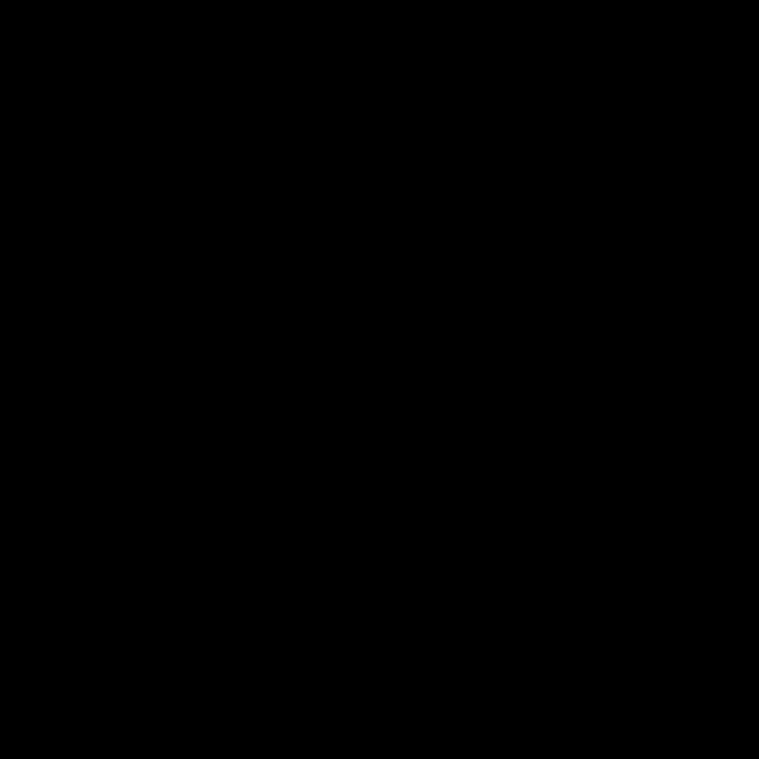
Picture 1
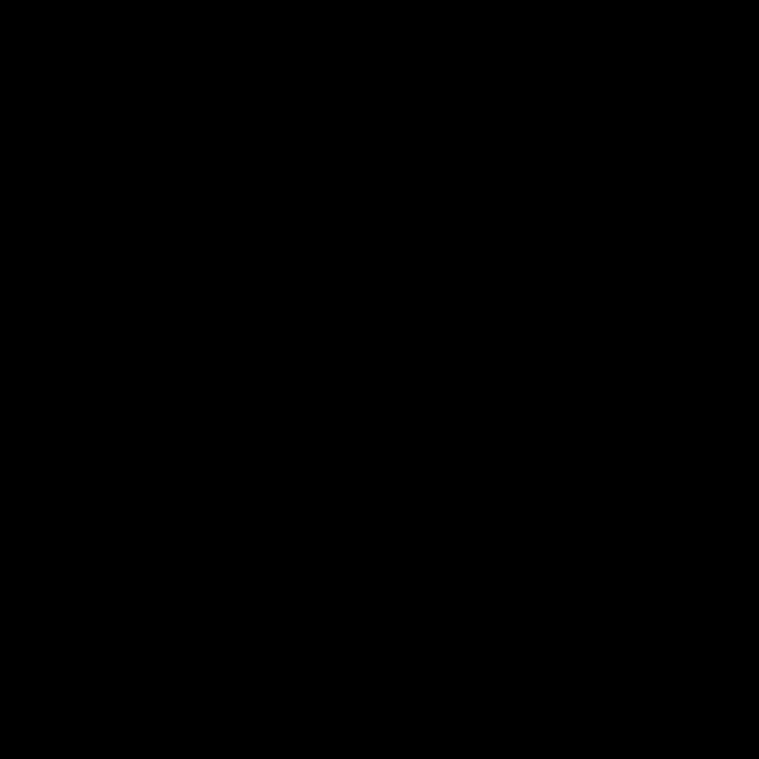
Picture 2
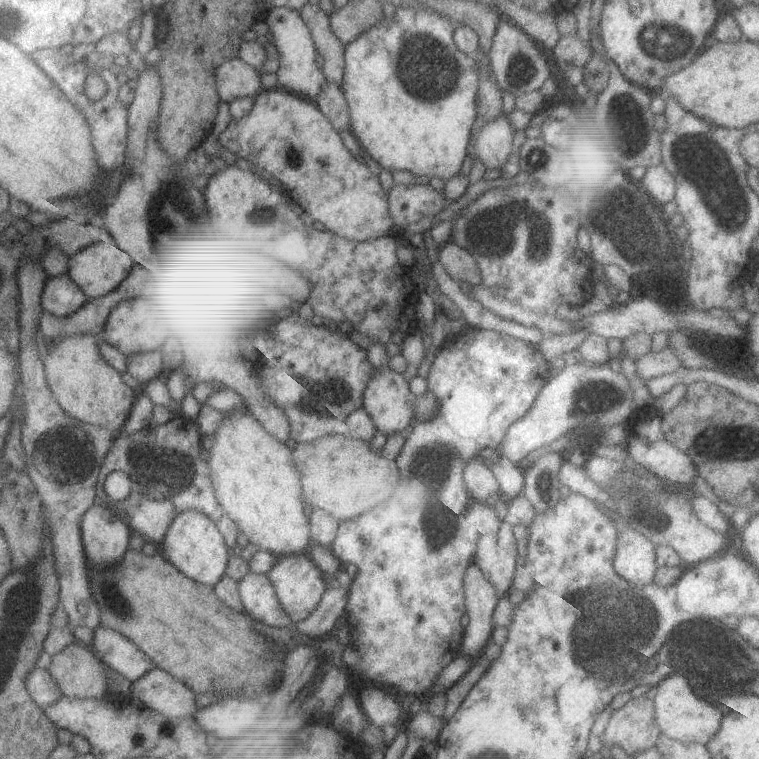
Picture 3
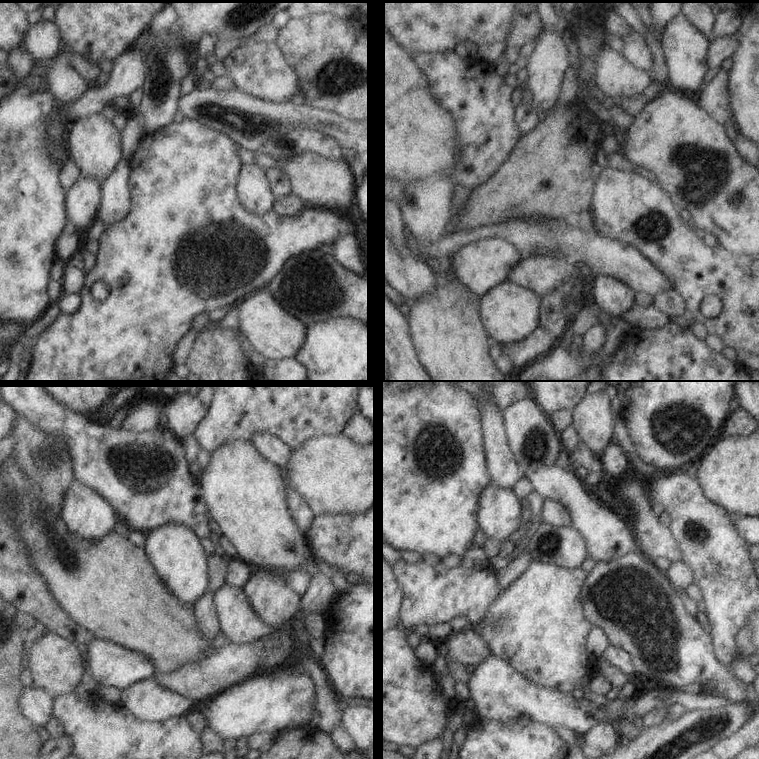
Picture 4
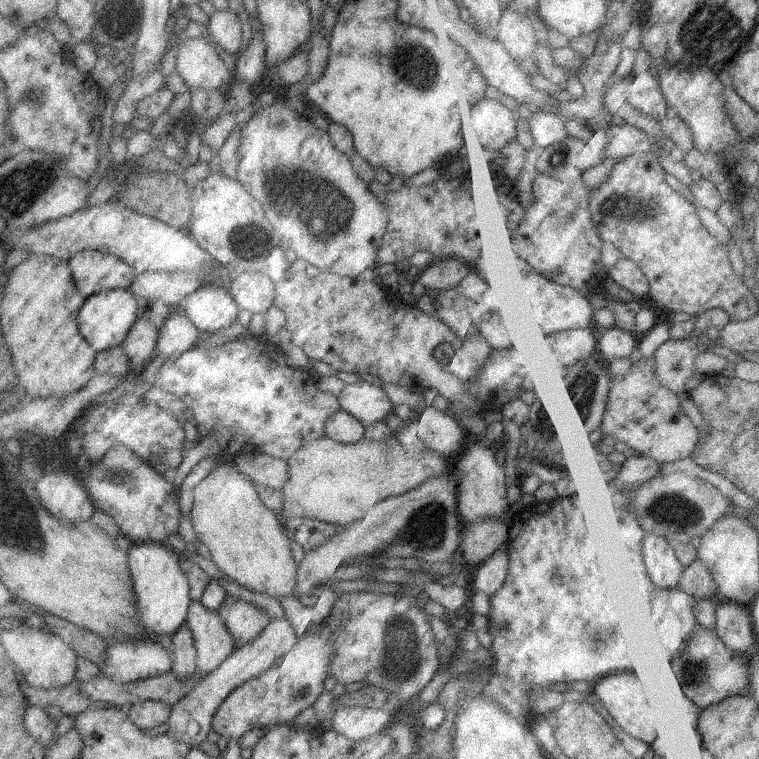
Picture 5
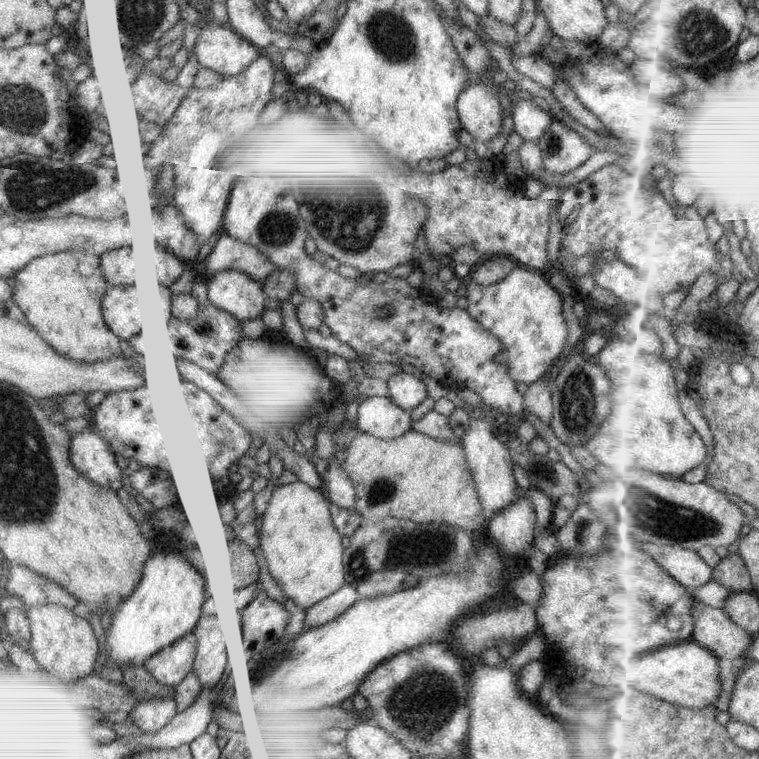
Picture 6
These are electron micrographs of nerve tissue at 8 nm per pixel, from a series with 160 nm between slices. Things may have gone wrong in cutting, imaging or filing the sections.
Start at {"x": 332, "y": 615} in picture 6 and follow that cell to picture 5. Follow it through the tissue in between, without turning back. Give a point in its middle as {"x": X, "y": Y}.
{"x": 191, "y": 719}

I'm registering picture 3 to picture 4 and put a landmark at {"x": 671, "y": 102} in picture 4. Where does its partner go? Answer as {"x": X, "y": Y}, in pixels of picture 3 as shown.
{"x": 277, "y": 93}

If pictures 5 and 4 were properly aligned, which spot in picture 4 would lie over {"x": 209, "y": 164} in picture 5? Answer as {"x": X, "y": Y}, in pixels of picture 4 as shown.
{"x": 609, "y": 155}

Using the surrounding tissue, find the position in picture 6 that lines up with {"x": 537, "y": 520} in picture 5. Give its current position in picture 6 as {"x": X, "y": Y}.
{"x": 568, "y": 541}

